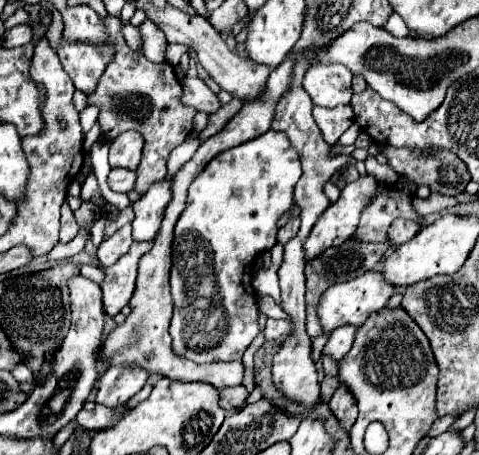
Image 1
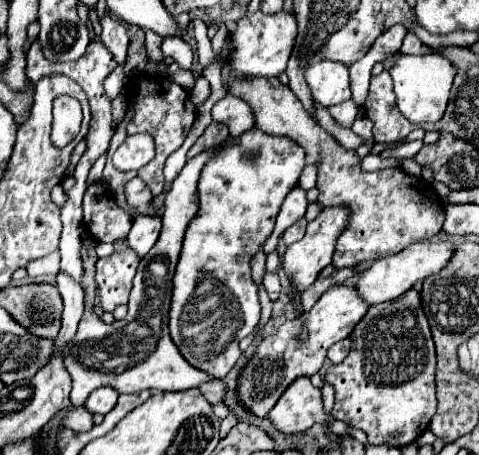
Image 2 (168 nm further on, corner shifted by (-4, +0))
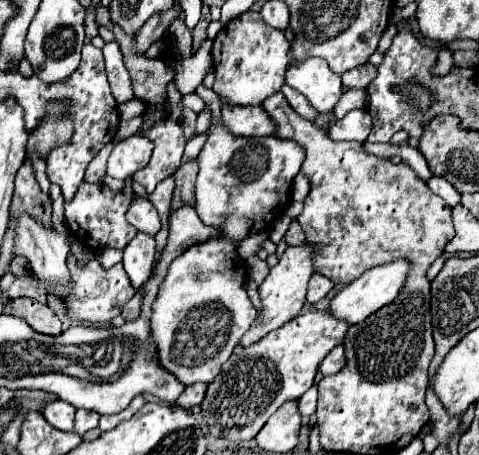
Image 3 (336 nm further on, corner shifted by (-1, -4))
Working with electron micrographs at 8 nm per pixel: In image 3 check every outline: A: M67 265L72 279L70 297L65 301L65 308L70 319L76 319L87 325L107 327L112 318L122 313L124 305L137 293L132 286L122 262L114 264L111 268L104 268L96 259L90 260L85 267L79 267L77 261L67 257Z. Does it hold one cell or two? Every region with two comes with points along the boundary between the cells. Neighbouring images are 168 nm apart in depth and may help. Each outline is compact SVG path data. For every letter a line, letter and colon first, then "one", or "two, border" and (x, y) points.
A: one

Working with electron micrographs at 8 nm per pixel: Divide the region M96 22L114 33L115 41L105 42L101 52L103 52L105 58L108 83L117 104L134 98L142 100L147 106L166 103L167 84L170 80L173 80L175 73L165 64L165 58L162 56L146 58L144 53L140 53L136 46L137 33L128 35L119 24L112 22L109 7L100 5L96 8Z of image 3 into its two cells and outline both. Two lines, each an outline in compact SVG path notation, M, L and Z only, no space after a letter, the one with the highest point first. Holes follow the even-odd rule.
M100 5L96 8L96 22L100 26L106 27L108 31L112 31L114 33L115 42L120 46L123 54L124 64L131 79L135 98L142 100L147 106L156 106L158 104L164 104L164 102L166 103L167 84L170 80L173 80L175 73L165 64L165 58L162 56L156 58L146 58L144 53L140 53L136 46L137 33L128 35L128 33L120 27L119 24L112 22L109 7Z
M115 41L105 42L101 52L105 58L108 83L117 104L133 100L135 95L120 46Z

